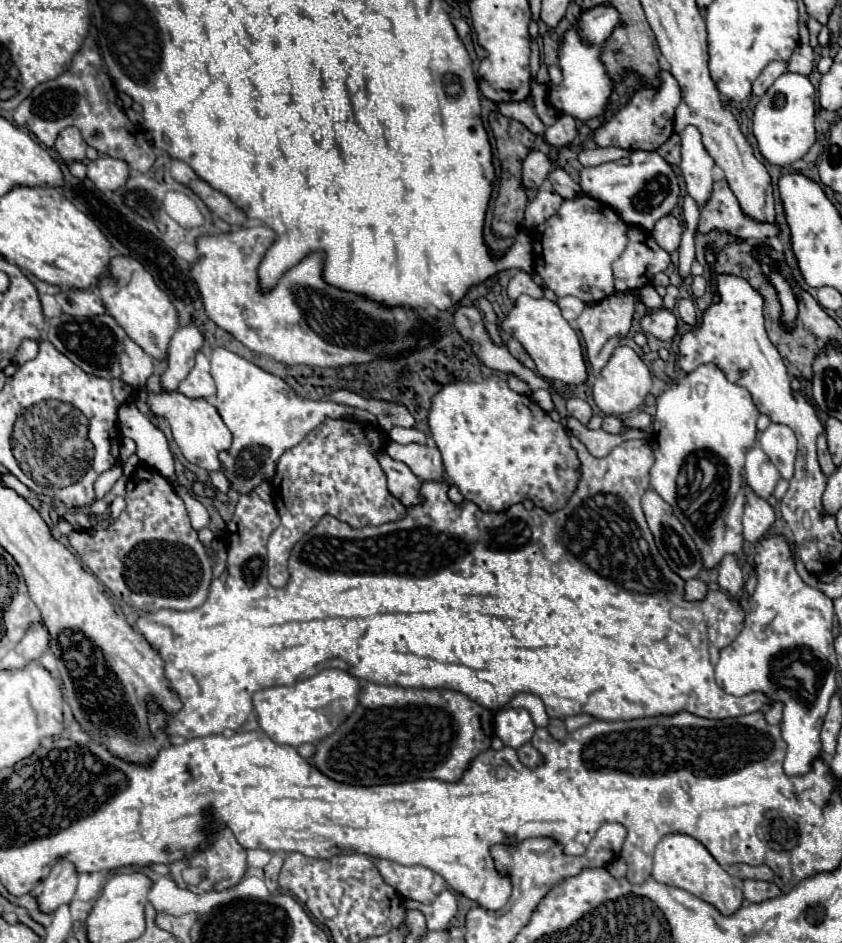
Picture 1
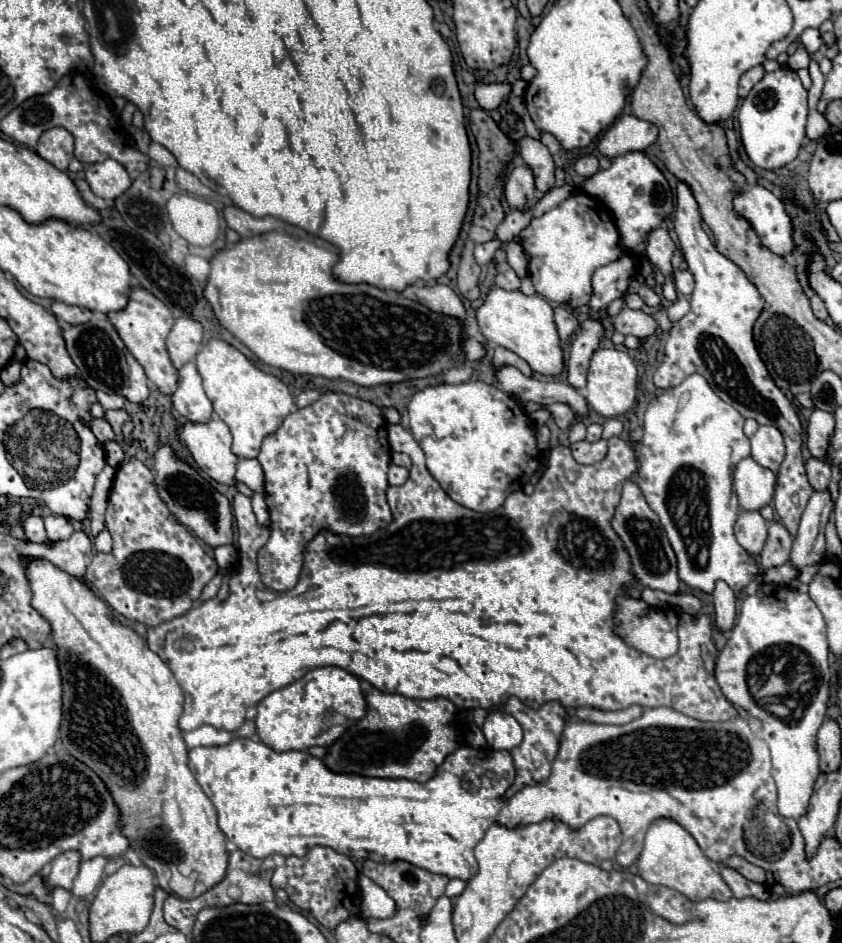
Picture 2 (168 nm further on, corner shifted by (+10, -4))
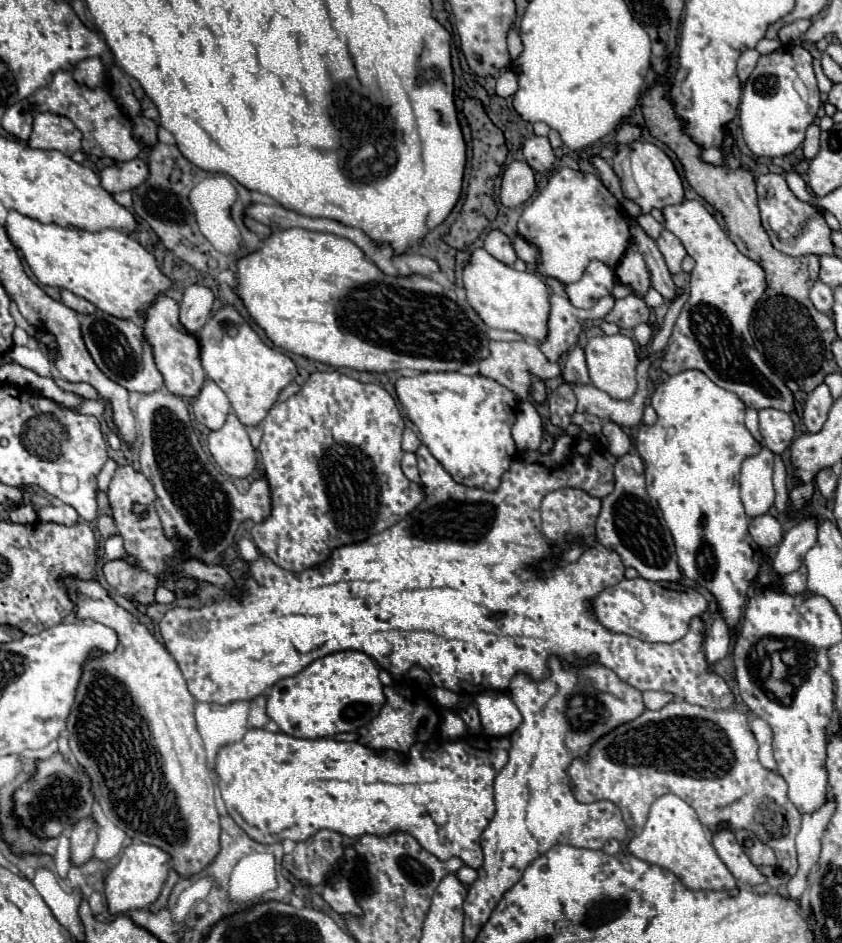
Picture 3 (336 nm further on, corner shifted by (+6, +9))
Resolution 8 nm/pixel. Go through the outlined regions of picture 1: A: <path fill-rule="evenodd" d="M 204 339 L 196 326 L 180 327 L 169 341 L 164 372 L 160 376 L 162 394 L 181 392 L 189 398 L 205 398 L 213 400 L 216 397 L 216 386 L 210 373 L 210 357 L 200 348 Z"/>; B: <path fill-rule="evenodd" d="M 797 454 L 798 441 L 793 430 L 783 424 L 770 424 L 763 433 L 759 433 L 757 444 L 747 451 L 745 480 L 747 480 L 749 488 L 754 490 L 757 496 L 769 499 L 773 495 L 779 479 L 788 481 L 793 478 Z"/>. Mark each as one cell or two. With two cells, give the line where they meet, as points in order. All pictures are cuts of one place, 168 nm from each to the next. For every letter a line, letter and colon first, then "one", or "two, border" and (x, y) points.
A: two, border (199, 350), (194, 356), (193, 364), (188, 373), (178, 385), (178, 390)
B: two, border (757, 443), (770, 461), (782, 478)

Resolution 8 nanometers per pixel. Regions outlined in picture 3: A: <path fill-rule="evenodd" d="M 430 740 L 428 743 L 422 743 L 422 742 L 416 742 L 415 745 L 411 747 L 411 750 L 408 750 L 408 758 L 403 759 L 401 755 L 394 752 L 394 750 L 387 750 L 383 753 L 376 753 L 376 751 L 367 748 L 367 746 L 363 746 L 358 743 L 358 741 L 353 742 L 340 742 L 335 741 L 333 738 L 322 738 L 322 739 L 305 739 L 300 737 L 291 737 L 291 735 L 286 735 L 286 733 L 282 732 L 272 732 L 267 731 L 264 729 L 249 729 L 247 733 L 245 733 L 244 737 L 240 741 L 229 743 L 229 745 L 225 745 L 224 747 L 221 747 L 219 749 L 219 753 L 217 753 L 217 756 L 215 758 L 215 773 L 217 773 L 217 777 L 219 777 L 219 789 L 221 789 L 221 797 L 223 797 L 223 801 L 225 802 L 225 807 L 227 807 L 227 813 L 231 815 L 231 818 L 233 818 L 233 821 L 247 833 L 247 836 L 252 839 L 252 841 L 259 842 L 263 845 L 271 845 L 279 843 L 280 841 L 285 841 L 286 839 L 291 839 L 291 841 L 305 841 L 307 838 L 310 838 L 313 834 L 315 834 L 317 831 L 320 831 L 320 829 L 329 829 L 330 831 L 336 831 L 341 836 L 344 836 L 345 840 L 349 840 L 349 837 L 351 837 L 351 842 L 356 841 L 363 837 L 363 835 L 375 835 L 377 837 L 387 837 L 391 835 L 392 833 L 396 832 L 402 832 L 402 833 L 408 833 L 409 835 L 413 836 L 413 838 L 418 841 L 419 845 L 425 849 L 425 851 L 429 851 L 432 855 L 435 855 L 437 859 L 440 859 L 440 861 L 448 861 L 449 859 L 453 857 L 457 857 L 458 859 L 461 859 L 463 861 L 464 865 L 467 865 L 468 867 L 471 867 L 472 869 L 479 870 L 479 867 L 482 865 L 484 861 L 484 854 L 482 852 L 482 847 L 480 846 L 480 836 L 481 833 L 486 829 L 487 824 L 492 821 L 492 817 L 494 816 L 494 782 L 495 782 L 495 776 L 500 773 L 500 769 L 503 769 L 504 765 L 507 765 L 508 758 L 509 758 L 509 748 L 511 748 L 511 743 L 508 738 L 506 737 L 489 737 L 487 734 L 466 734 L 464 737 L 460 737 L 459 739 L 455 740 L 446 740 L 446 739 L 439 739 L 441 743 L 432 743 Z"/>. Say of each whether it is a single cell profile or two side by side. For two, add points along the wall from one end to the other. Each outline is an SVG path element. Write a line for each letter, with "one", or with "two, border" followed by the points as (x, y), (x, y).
A: one

